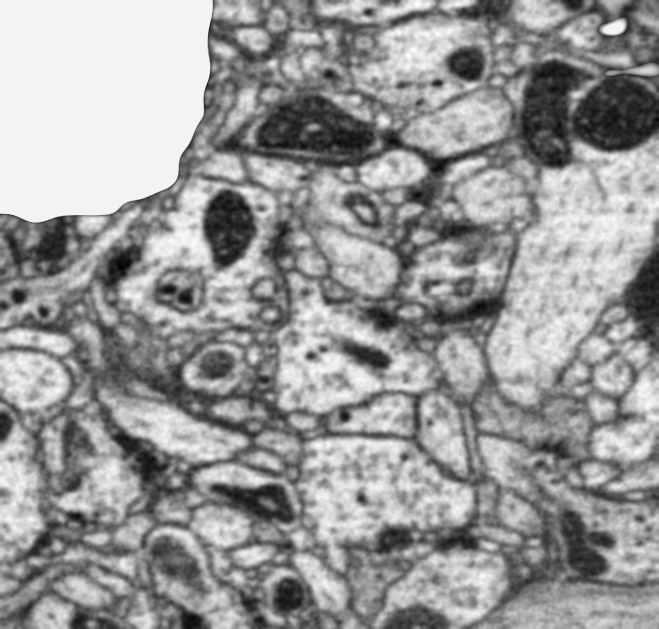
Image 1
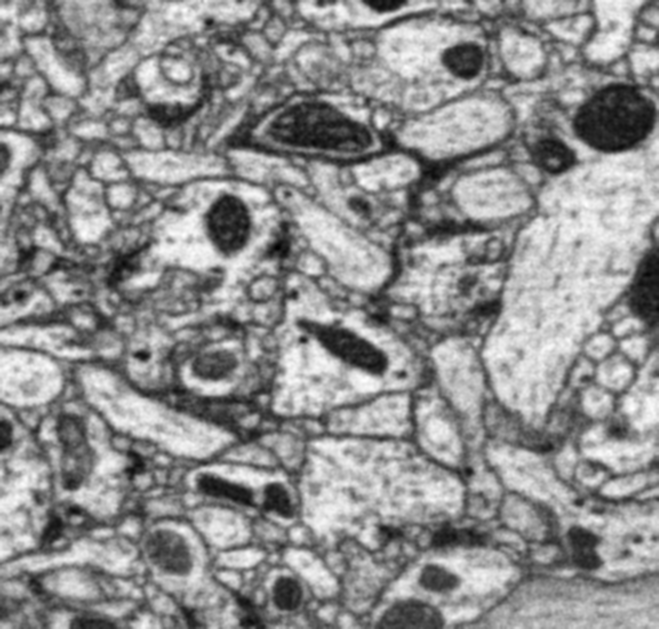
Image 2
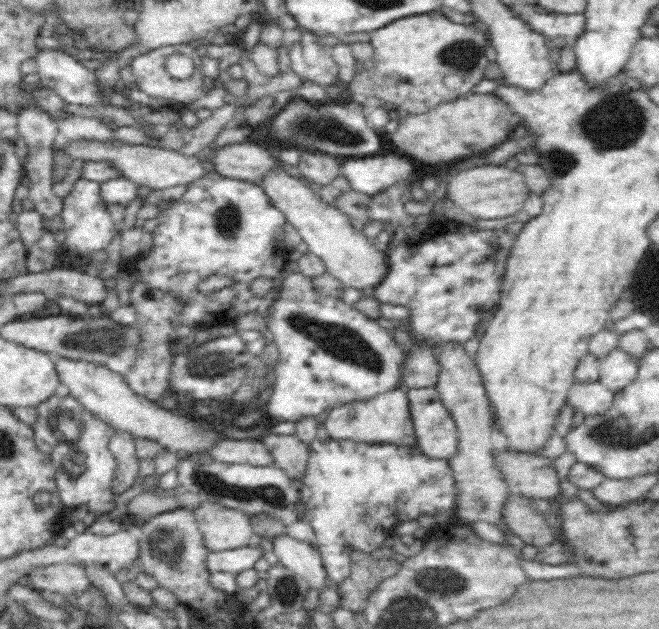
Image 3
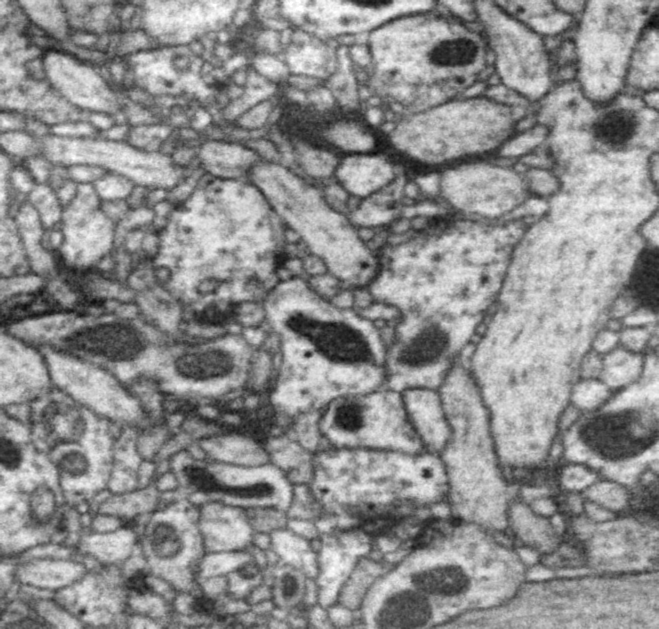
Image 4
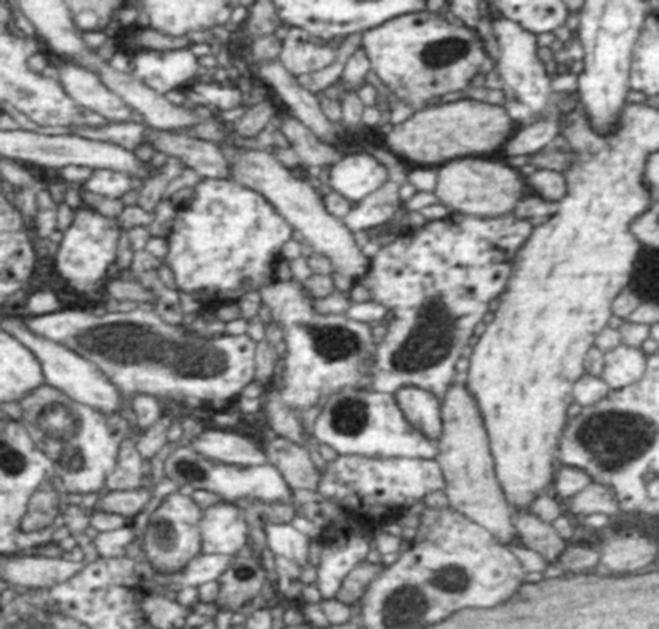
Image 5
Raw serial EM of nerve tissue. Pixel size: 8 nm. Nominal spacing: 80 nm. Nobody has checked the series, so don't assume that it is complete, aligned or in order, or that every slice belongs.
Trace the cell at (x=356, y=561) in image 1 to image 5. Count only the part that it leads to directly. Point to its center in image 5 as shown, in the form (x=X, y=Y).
(x=355, y=584)

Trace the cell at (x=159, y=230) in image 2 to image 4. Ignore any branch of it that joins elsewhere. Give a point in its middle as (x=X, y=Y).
(x=226, y=231)

